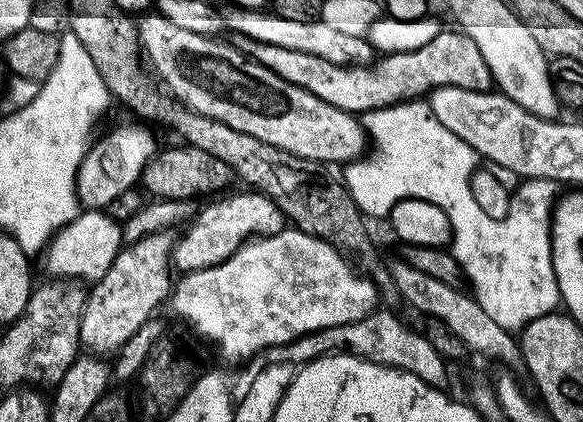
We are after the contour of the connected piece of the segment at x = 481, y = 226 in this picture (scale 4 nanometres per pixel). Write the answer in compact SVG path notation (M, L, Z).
M412 99L388 109L370 109L365 115L365 129L373 138L375 153L348 162L341 172L350 197L364 215L390 216L395 197L416 197L441 207L451 224L449 251L462 267L469 285L471 281L469 289L475 301L501 327L522 331L533 319L560 308L559 284L551 262L556 182L536 177L520 180L511 194L509 215L500 221L489 219L477 207L471 190L477 154L465 139L453 135L436 119L426 100Z

